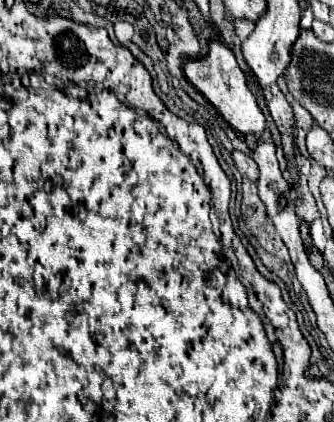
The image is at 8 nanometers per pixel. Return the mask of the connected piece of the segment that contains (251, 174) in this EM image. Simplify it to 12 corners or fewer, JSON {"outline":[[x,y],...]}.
{"outline":[[234,150],[232,160],[252,182],[260,176],[252,156]]}

